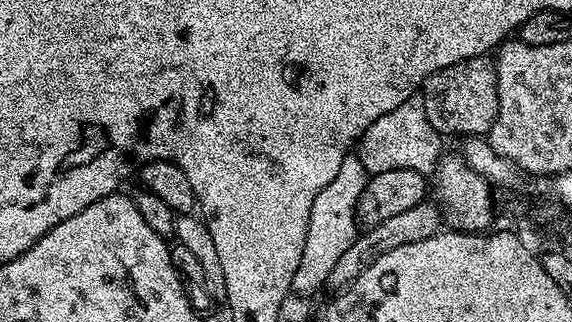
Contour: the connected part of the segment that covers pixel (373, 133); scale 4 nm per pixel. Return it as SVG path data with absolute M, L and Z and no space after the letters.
M416 96L405 100L405 104L397 104L393 112L385 112L385 116L377 116L373 124L357 143L357 153L361 164L367 169L368 175L381 172L393 172L393 168L409 168L430 175L444 157L444 139L429 124L429 116L425 116L425 104L422 97Z

